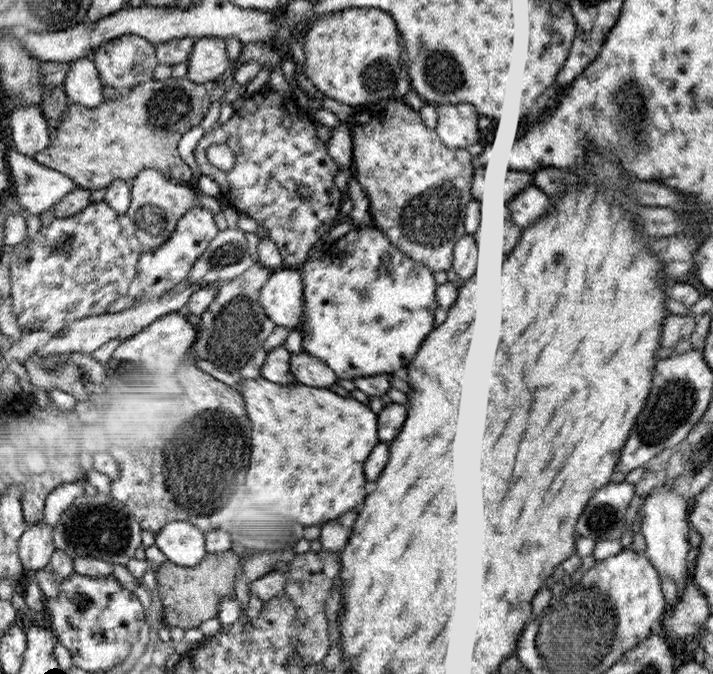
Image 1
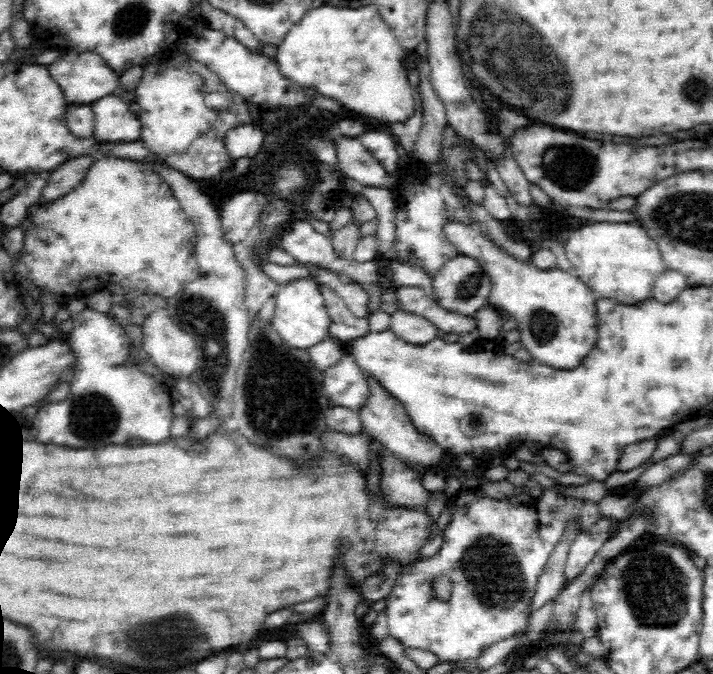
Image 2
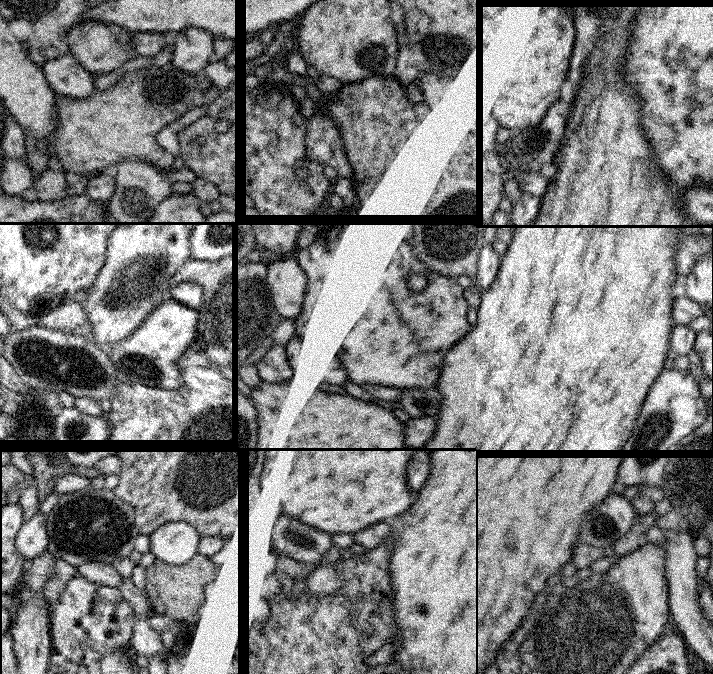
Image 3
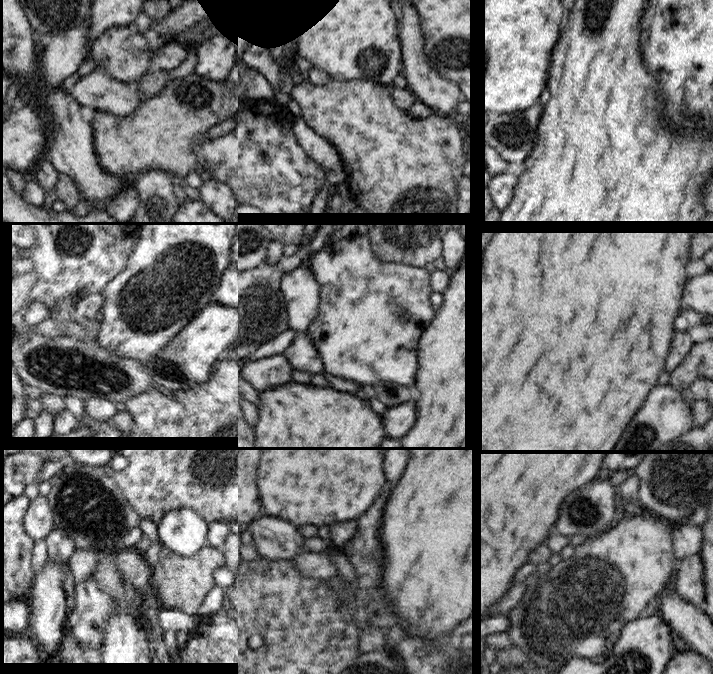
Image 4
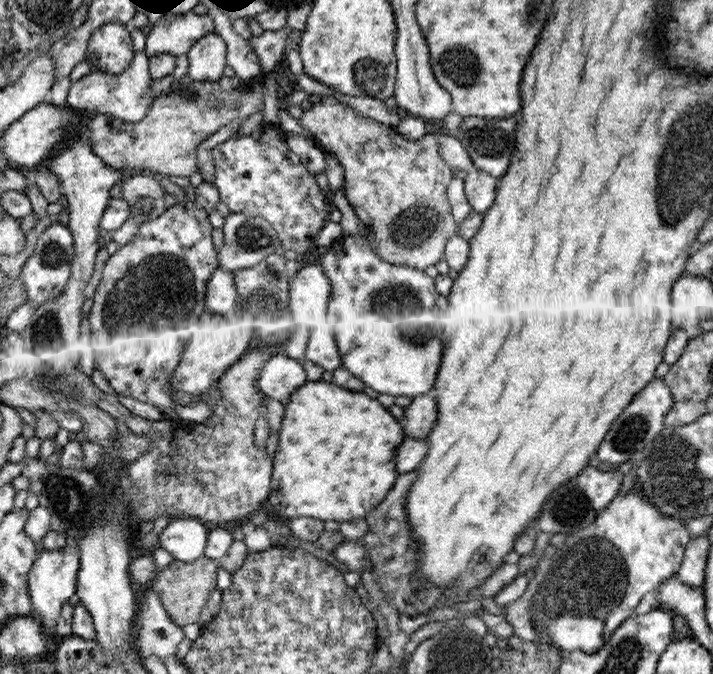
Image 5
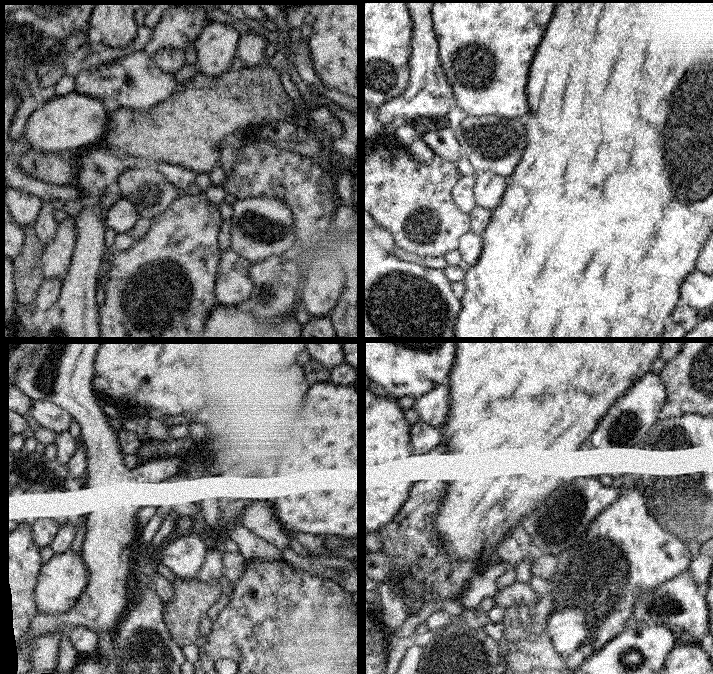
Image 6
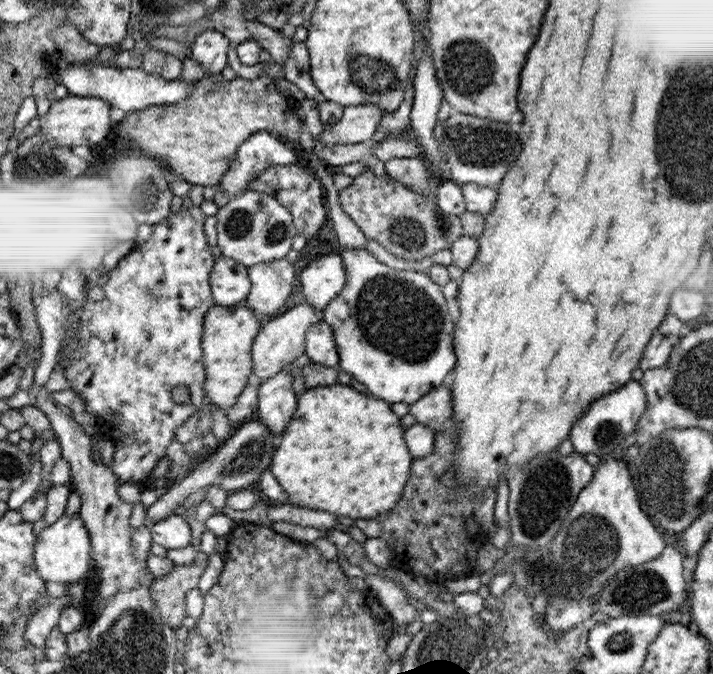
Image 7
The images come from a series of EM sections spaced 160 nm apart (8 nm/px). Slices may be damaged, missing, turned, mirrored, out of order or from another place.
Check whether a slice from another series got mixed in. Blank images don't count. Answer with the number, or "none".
2

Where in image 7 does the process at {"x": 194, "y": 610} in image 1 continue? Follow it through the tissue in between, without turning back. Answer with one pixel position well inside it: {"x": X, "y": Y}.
{"x": 169, "y": 593}

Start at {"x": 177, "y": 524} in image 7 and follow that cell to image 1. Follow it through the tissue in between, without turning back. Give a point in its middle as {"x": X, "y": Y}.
{"x": 184, "y": 544}

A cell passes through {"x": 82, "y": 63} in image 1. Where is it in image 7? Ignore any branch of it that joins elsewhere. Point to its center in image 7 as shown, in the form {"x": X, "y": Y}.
{"x": 131, "y": 90}

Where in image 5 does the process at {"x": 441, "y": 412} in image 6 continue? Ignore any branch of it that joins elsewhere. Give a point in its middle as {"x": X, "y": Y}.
{"x": 422, "y": 414}

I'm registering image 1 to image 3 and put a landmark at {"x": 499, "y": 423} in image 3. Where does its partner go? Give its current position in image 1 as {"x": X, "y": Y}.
{"x": 497, "y": 413}

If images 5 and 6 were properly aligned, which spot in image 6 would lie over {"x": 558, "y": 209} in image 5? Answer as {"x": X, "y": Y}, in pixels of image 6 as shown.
{"x": 571, "y": 199}

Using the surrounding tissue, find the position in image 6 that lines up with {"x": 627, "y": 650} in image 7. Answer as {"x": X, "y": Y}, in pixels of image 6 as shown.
{"x": 637, "y": 662}

